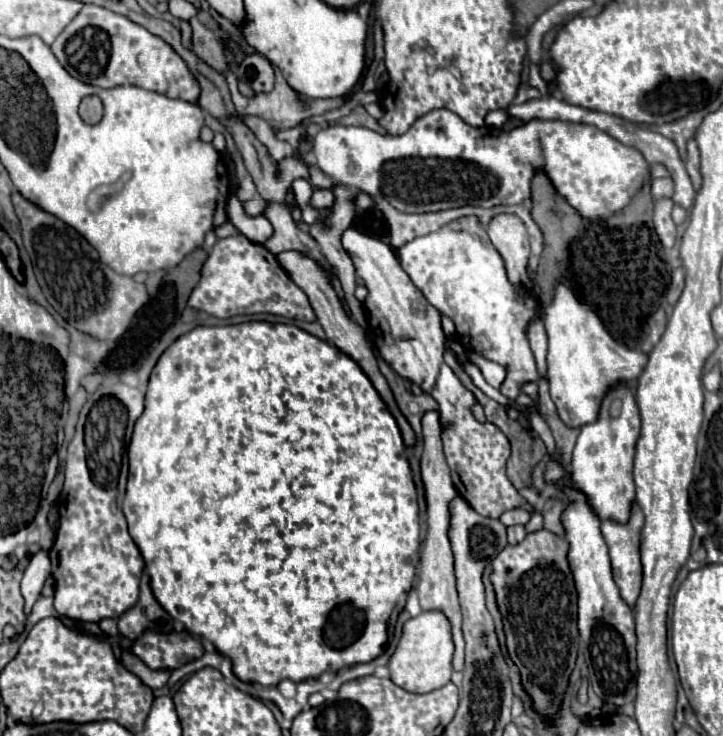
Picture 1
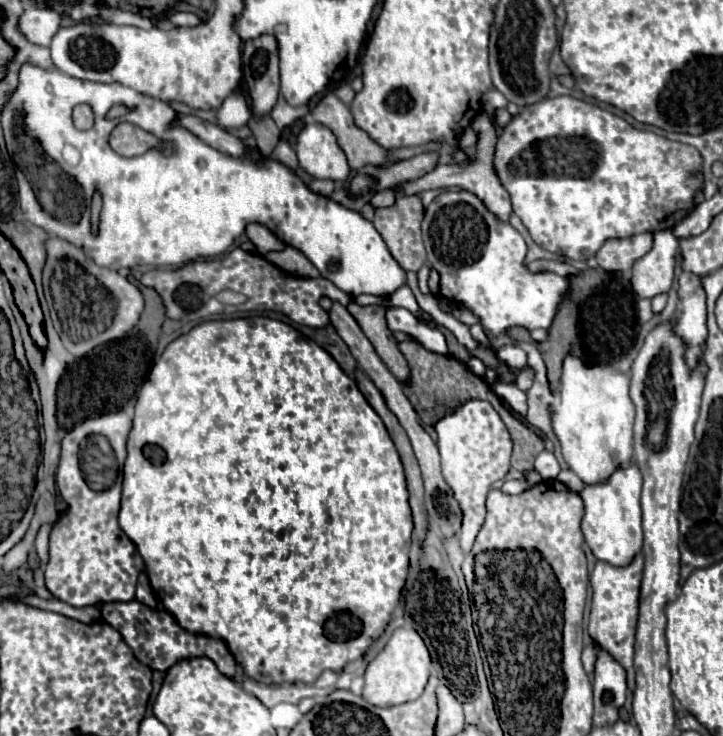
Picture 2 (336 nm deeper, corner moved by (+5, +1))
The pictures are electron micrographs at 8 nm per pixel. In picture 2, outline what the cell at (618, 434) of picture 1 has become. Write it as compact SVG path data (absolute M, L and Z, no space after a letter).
M636 462L628 468L616 470L608 480L598 484L586 484L580 492L584 500L582 534L598 560L614 566L626 566L642 550L642 510L640 510L642 474Z

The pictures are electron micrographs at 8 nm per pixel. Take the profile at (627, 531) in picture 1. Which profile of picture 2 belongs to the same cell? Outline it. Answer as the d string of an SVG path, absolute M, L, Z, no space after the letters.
M642 552L634 556L628 566L612 566L608 562L598 560L594 572L590 576L594 596L592 596L592 614L588 632L602 648L606 648L626 670L628 670L628 686L634 686L634 670L632 670L632 656L634 656L634 634L636 634L636 618L638 618L638 594L640 594L640 580L642 580L644 556Z

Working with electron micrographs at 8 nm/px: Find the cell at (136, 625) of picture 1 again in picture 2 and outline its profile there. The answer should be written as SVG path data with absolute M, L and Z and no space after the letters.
M142 574L140 580L138 580L138 586L136 586L136 600L142 602L142 604L146 604L146 606L150 606L150 608L156 608L156 604L158 604L156 596L154 596L152 590L150 590L150 584L148 584L146 574Z

